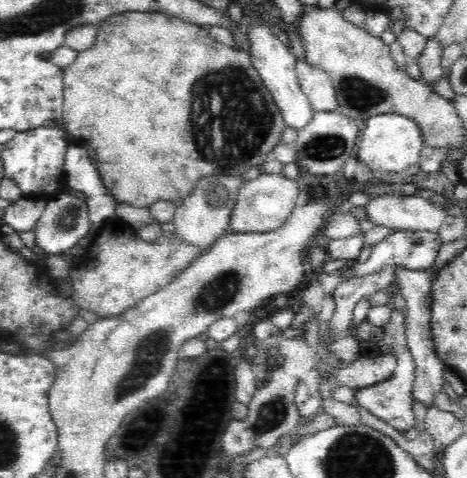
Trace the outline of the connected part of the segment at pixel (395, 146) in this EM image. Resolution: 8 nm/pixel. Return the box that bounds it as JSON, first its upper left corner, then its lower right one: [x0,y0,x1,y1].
[356,112,425,174]

